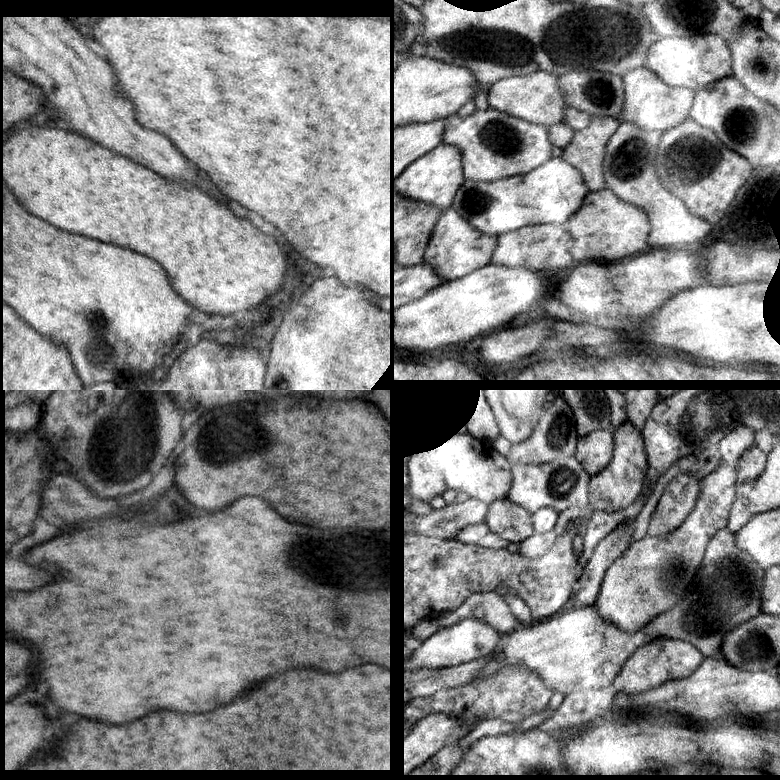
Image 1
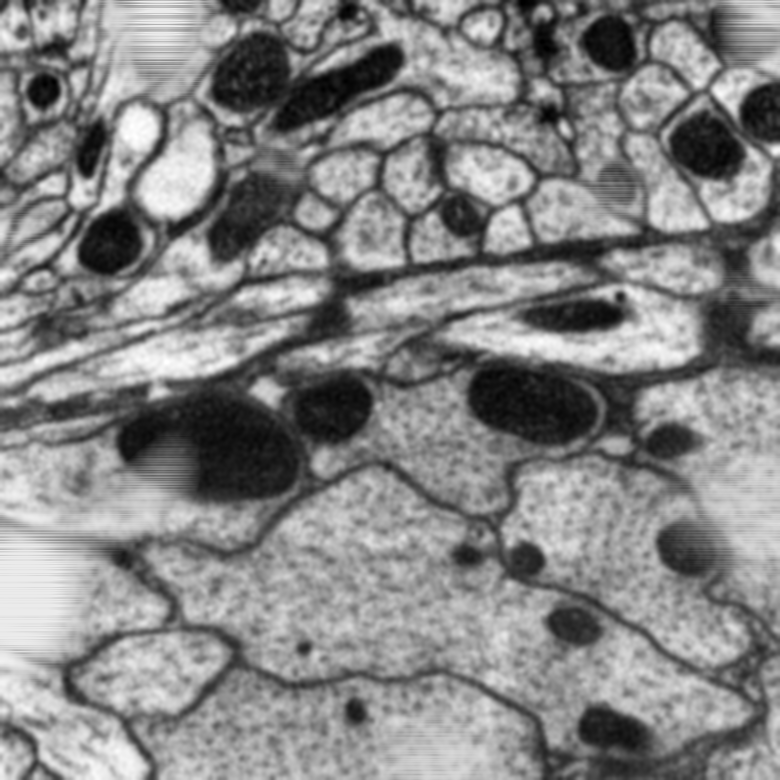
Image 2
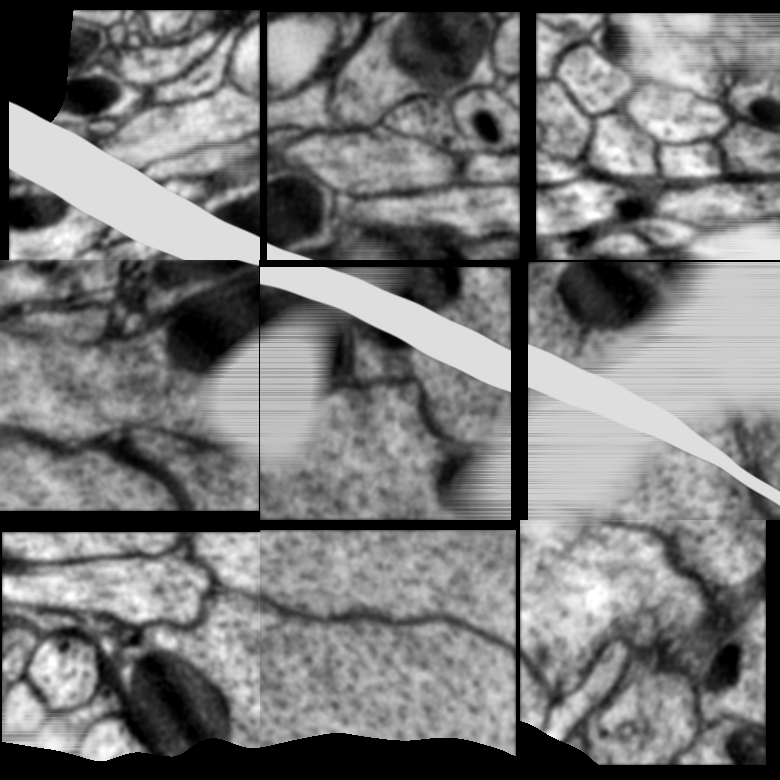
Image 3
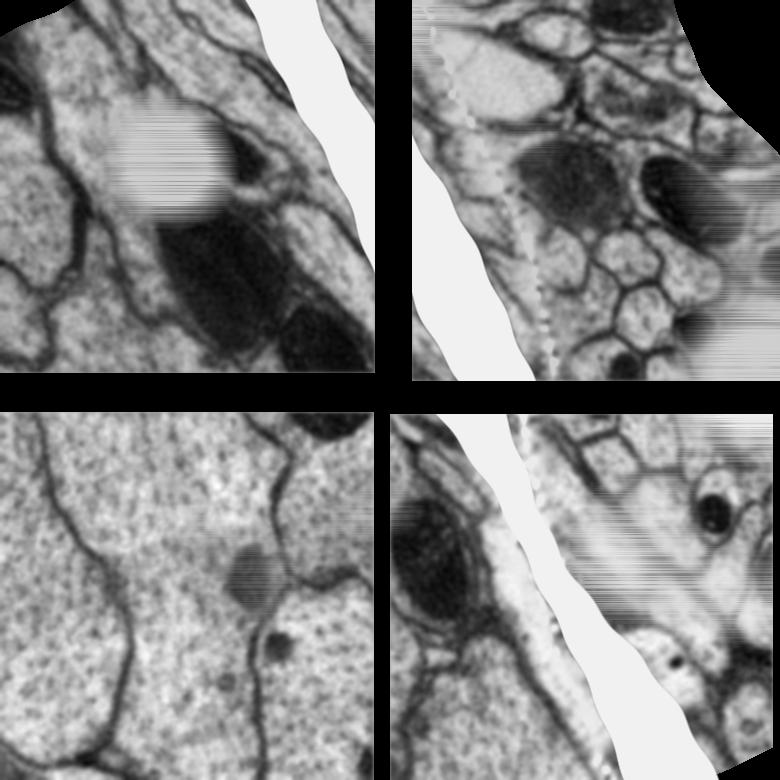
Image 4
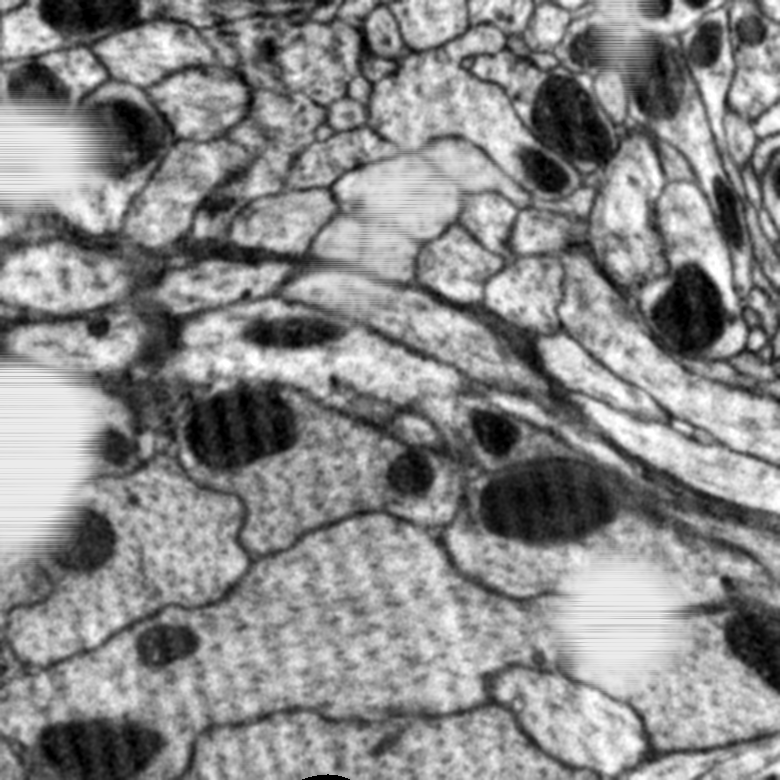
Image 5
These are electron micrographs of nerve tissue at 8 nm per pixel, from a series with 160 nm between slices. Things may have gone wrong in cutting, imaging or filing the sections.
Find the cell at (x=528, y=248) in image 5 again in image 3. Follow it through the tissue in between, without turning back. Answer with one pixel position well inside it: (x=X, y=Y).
(x=488, y=120)

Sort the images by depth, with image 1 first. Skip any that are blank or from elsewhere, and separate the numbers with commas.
1, 3, 4, 2, 5

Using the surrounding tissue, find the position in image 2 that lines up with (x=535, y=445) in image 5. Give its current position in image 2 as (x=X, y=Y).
(x=253, y=395)

